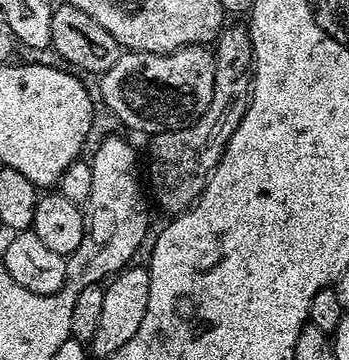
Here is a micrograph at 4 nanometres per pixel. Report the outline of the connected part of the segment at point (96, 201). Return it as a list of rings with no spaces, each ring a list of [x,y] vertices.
[[[117,135],[105,136],[90,159],[93,169],[92,193],[84,205],[85,233],[79,248],[65,258],[65,283],[57,291],[55,298],[68,301],[71,313],[81,290],[92,284],[101,284],[110,276],[123,270],[138,247],[148,229],[148,207],[144,197],[144,185],[138,175],[138,161],[135,151]]]

